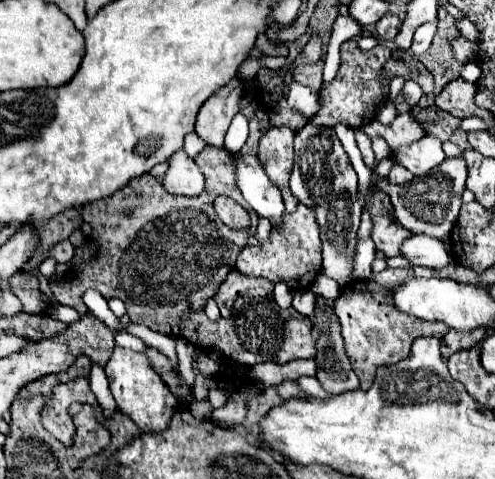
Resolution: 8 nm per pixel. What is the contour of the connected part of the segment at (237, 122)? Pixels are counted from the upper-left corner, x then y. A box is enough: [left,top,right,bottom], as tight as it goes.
[224,111,248,153]

